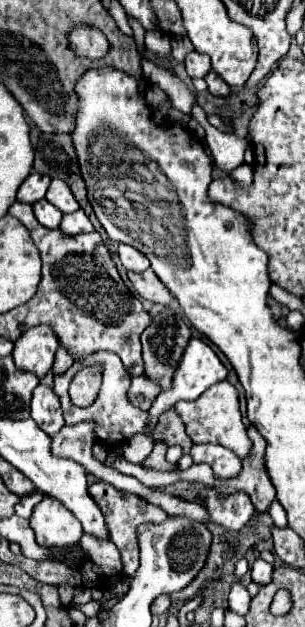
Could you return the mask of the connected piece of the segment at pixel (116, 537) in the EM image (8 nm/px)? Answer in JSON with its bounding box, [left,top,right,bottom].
[88,482,168,580]

